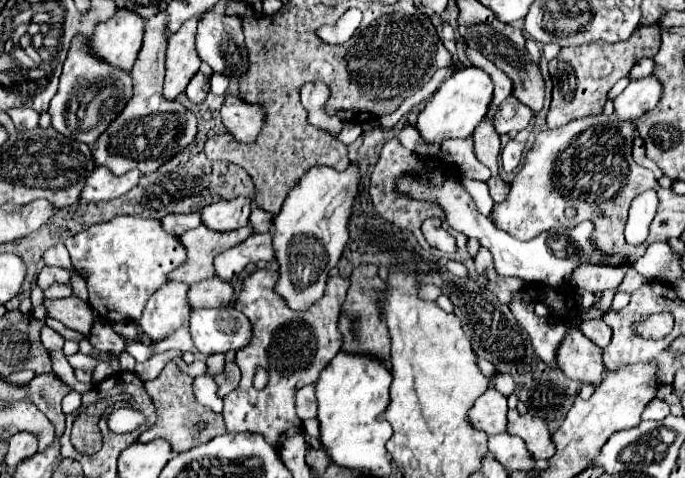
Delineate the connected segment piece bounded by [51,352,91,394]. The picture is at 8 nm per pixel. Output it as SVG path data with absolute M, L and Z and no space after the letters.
M63 352L51 354L51 360L53 360L53 372L55 372L55 376L57 376L67 388L71 388L73 392L79 392L79 394L83 394L83 392L87 392L87 390L91 388L91 384L83 384L83 382L79 382L79 380L75 378L73 368L71 368L71 364L67 362L67 358L65 358Z

